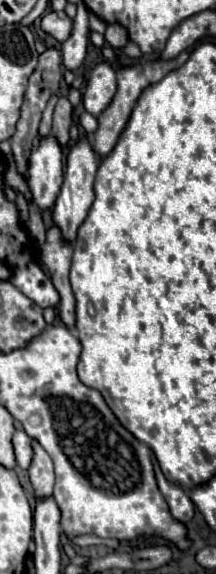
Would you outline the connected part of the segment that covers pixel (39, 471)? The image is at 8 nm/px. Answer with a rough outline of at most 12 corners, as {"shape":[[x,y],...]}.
{"shape":[[33,439],[29,477],[37,497],[53,493],[51,457]]}

